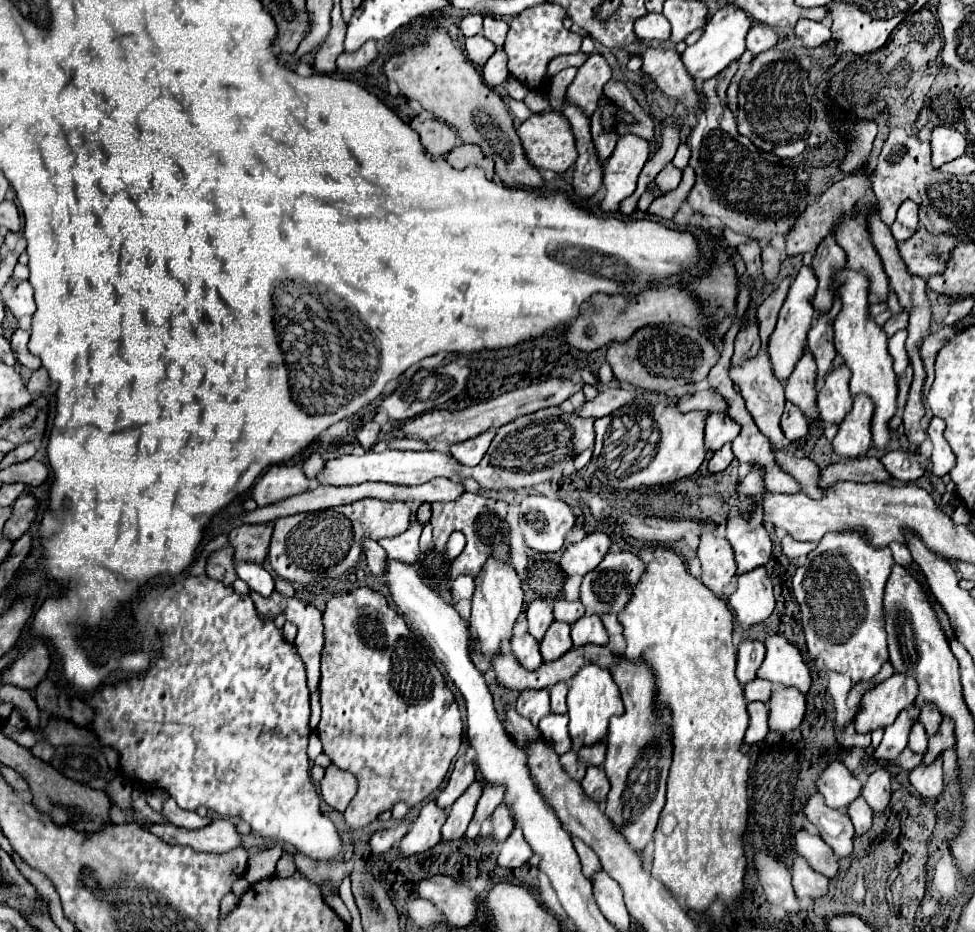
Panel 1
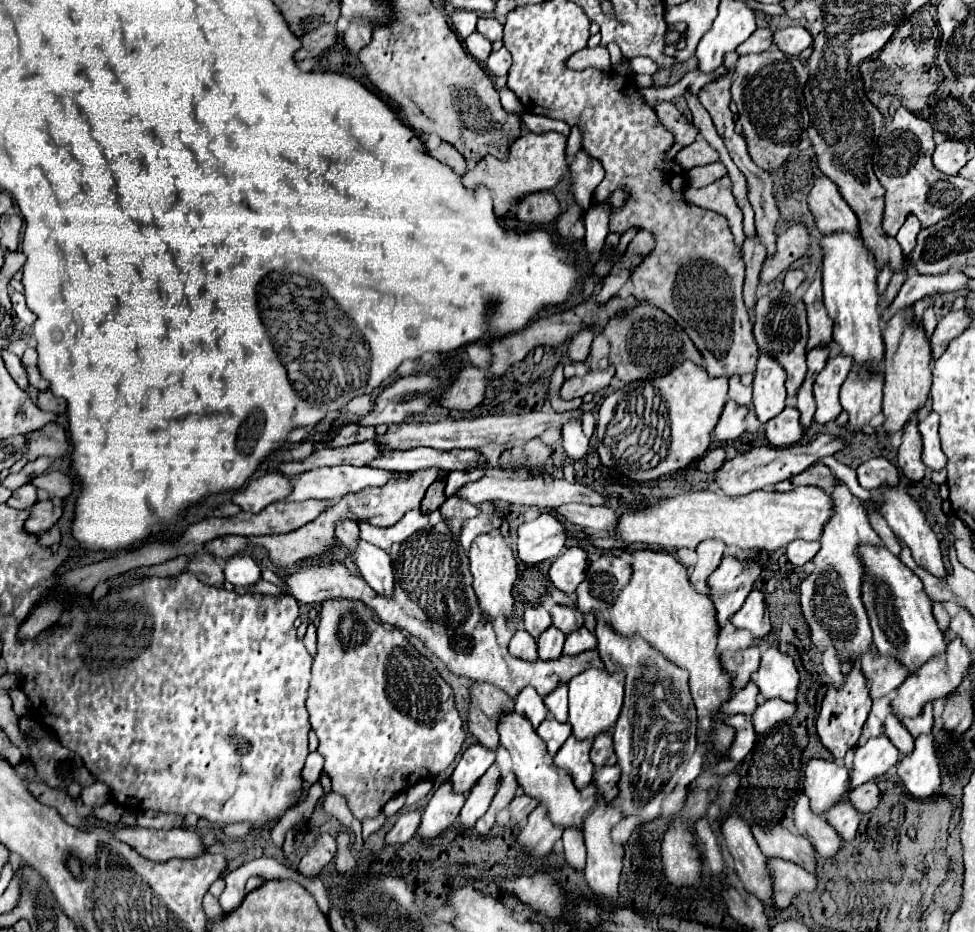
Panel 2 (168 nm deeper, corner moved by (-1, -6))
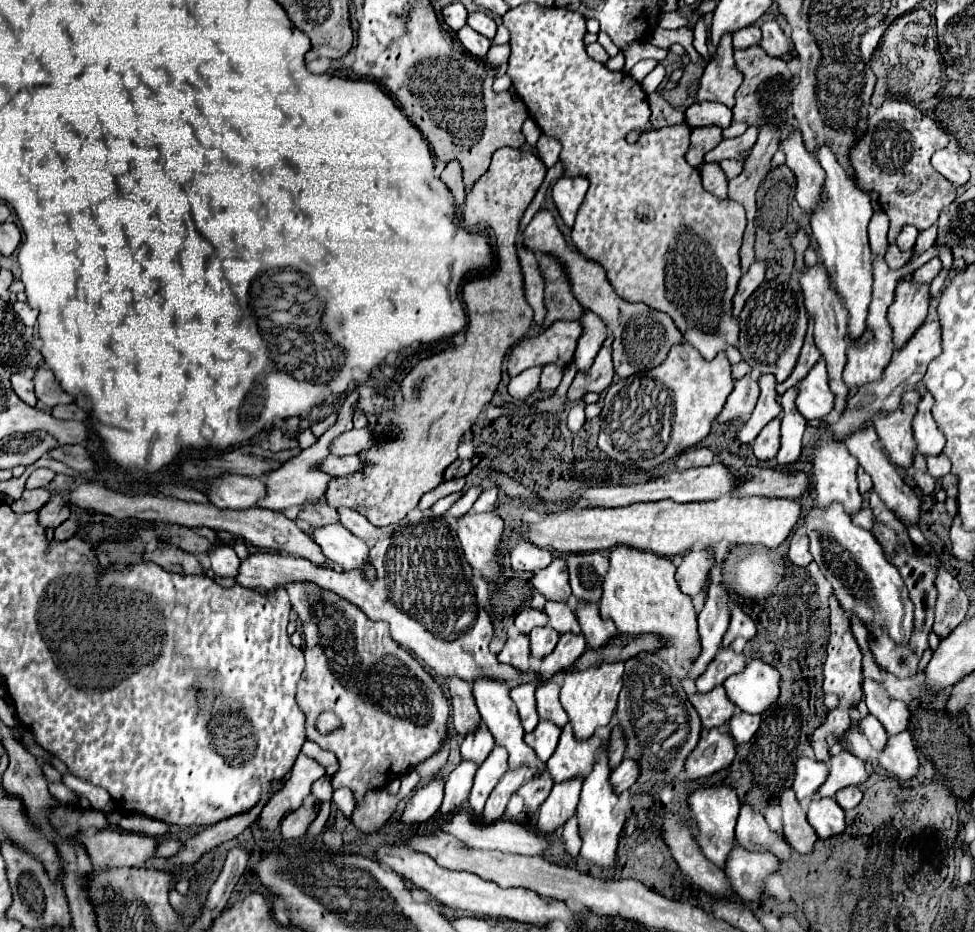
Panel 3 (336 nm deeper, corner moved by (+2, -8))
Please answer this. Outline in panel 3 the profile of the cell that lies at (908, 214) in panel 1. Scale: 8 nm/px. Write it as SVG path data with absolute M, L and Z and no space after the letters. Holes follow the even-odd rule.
M905 225L903 231L901 231L899 237L897 237L897 247L899 247L901 251L909 251L909 249L915 245L917 235L919 235L919 231L917 231L913 225Z

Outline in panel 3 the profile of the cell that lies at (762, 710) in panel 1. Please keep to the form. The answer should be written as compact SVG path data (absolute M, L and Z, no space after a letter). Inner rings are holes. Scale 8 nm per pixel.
M711 729L701 733L697 747L691 751L689 759L685 759L685 779L701 779L709 777L719 769L731 765L735 757L735 741L729 733L721 729Z

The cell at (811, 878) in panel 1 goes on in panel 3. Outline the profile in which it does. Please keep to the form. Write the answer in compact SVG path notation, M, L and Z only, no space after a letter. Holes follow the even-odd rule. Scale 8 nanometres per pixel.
M733 845L729 863L723 871L733 883L733 893L743 901L757 901L761 895L761 883L779 869L779 859L771 853L745 851L741 845Z

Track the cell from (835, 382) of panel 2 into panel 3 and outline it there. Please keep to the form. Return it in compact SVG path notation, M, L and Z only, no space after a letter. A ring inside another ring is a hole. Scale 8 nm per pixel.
M823 359L807 373L807 377L801 379L797 389L799 393L795 405L805 419L821 419L833 409L835 395L829 389L827 367Z

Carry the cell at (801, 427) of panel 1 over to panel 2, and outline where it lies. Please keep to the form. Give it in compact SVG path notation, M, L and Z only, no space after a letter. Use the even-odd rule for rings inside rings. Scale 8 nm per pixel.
M784 407L780 415L766 423L766 437L772 447L790 447L796 445L804 435L800 425L800 413L796 407Z

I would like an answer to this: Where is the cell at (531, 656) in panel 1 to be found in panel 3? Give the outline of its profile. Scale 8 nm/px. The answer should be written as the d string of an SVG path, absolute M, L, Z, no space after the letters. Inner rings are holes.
M517 635L513 639L507 639L503 651L497 655L499 663L511 665L521 673L529 671L529 637Z

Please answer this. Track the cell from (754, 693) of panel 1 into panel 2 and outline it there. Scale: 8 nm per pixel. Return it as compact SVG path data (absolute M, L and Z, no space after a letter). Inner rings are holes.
M748 683L744 689L736 691L730 697L730 701L726 701L722 705L722 713L724 715L738 715L738 713L752 715L752 709L756 709L756 705L758 705L758 695L760 695L760 691L756 689L756 685Z

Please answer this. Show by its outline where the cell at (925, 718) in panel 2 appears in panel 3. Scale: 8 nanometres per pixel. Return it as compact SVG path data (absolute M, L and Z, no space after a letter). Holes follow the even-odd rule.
M865 677L863 679L863 701L873 717L885 727L889 735L905 731L909 725L909 709L903 701L893 699L881 683Z

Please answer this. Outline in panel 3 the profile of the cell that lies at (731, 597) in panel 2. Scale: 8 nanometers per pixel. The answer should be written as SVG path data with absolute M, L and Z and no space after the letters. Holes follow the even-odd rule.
M709 585L707 599L697 617L697 623L701 653L683 679L697 679L721 647L721 639L729 627L729 595L721 585Z

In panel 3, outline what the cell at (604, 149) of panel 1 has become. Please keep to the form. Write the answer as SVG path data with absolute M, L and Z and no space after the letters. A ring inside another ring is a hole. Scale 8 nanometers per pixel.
M561 177L553 187L553 201L555 207L567 227L573 227L579 205L583 203L583 197L587 193L587 179L583 177Z

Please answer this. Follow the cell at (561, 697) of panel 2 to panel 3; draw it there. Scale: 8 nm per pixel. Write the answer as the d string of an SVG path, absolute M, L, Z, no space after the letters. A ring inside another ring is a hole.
M547 681L547 683L537 685L535 701L537 701L539 719L551 721L557 727L567 725L567 715L565 715L561 703L559 703L559 685L555 681Z

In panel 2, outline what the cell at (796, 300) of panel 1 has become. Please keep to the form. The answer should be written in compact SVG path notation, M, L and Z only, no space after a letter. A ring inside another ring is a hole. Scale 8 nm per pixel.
M762 353L758 357L758 371L754 379L754 399L752 399L760 423L770 421L784 409L786 401L784 381L786 381L784 367L774 357L768 357L768 353Z

